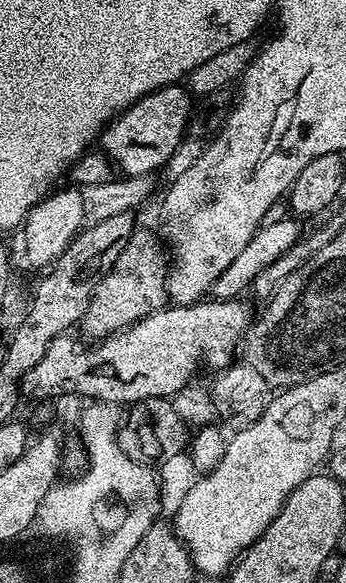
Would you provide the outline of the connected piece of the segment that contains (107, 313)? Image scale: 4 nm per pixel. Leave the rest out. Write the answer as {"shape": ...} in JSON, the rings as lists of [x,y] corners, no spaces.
{"shape":[[[137,226],[126,241],[126,249],[118,253],[118,261],[114,261],[114,265],[100,276],[100,283],[92,290],[88,308],[84,311],[82,328],[86,334],[96,335],[92,337],[115,335],[150,313],[169,306],[170,256],[161,236],[153,228],[152,231],[148,227]]]}

